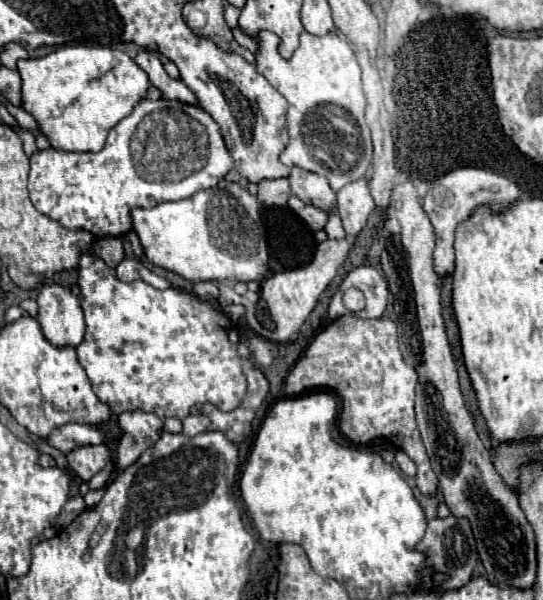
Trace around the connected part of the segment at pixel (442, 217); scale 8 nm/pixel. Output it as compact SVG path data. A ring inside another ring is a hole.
M460 167L454 169L450 173L446 173L444 177L440 177L436 183L432 183L430 191L424 197L424 211L428 213L428 219L432 221L434 233L436 233L436 249L434 249L434 269L440 275L452 273L454 271L454 231L456 225L464 219L470 217L470 213L474 211L476 205L480 203L492 203L494 211L500 211L504 207L508 207L508 203L516 201L520 197L520 189L516 183L512 183L510 179L484 171L484 169L476 169L476 167Z

